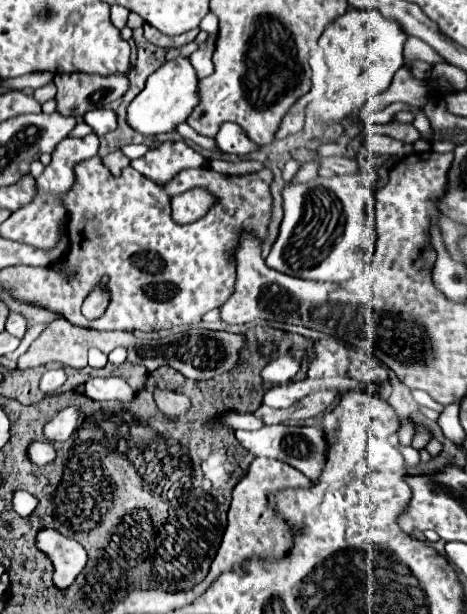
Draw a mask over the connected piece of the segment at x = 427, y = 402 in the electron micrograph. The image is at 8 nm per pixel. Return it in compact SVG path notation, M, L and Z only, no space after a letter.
M414 390L414 392L412 392L412 396L414 396L414 400L416 400L418 404L424 404L424 406L428 406L428 408L436 410L436 412L442 412L442 410L444 410L444 406L442 406L442 404L434 402L434 400L432 400L426 392L422 392L422 390Z

